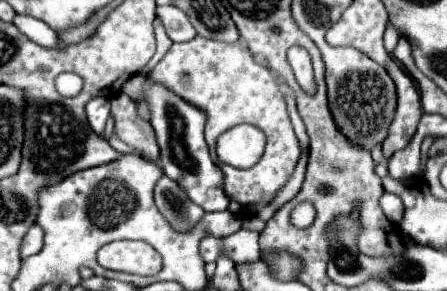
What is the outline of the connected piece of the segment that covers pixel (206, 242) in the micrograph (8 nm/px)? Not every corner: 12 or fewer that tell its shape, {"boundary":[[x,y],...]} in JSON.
{"boundary":[[214,236],[200,240],[200,256],[214,262],[220,254],[222,240]]}

